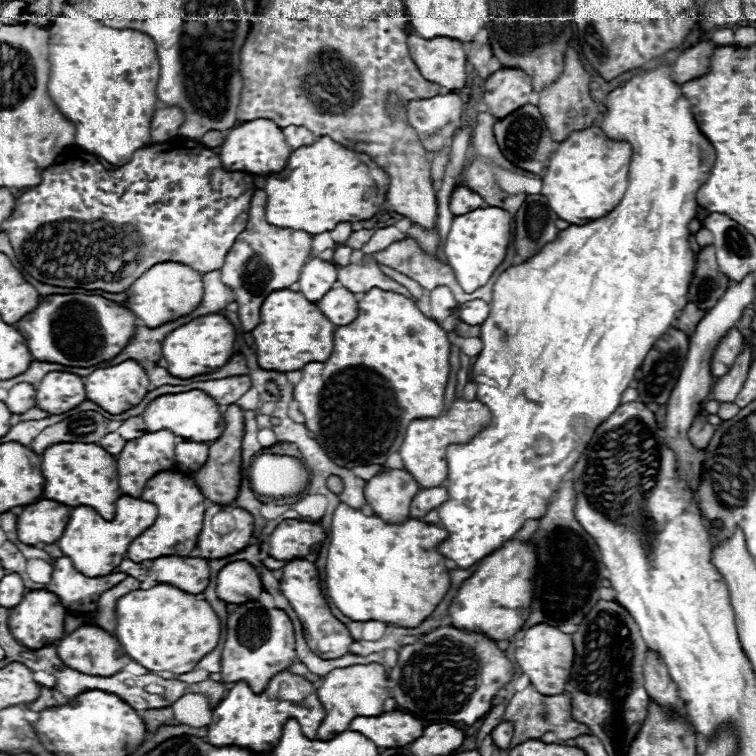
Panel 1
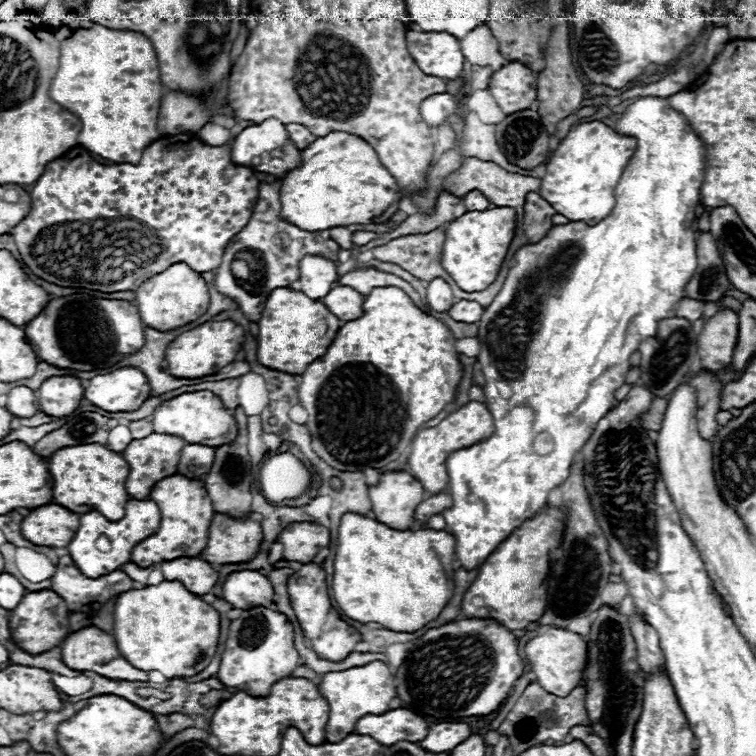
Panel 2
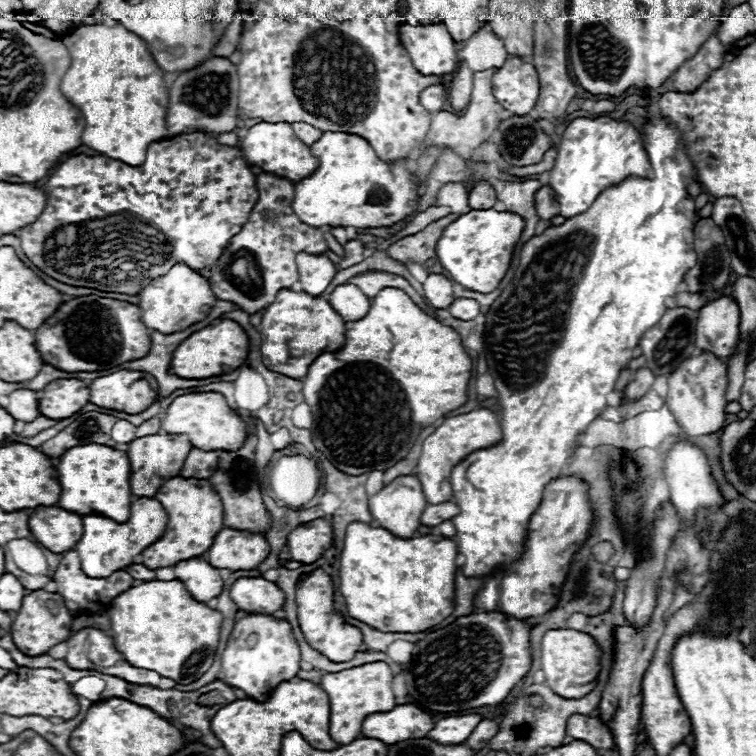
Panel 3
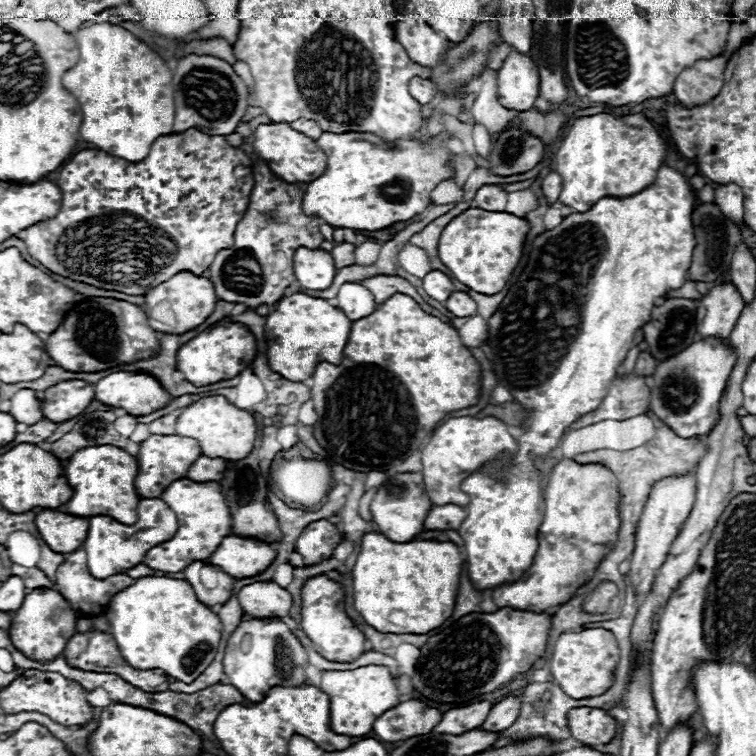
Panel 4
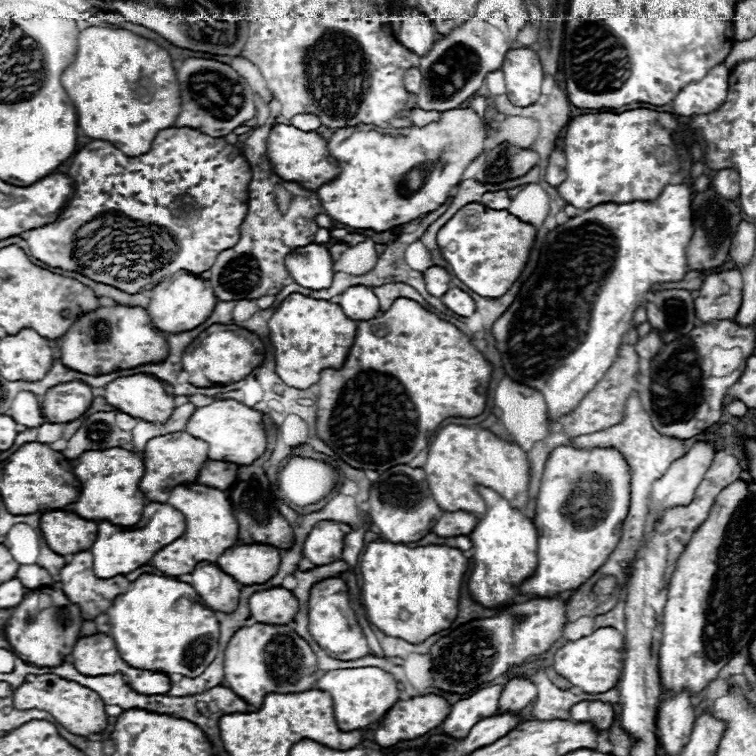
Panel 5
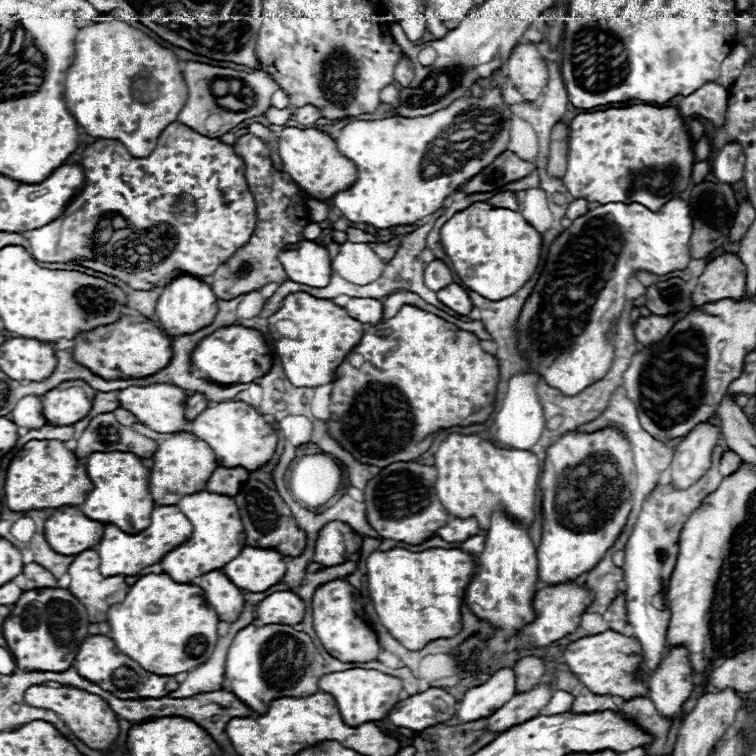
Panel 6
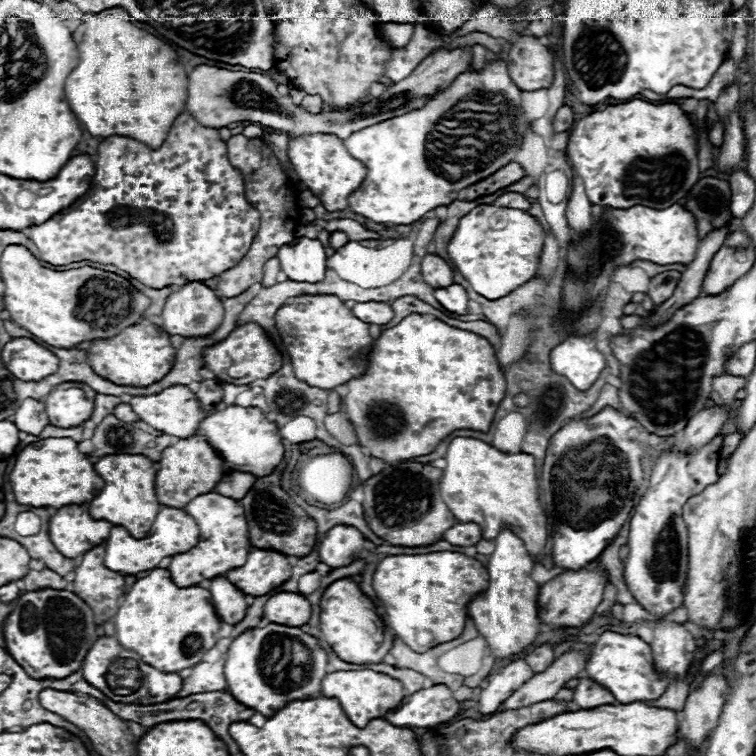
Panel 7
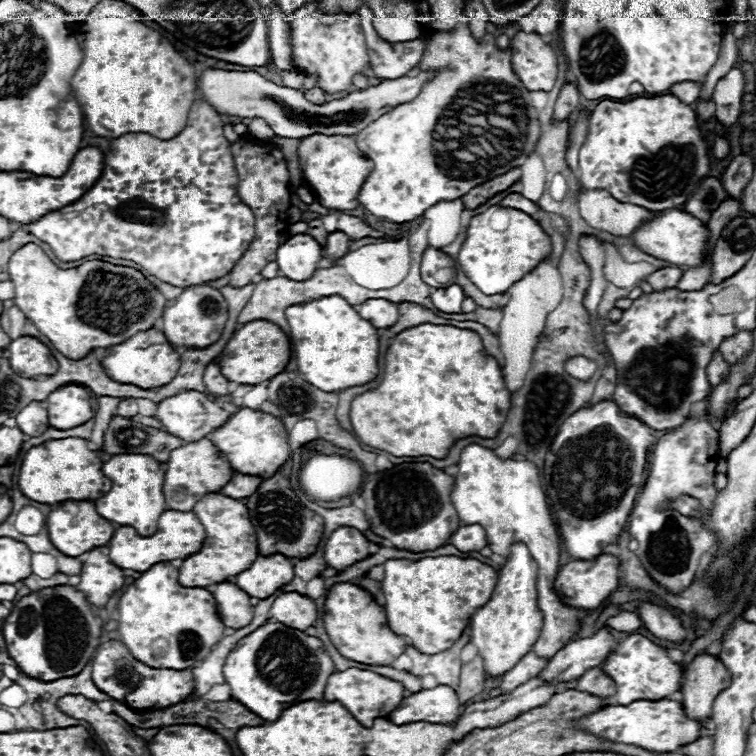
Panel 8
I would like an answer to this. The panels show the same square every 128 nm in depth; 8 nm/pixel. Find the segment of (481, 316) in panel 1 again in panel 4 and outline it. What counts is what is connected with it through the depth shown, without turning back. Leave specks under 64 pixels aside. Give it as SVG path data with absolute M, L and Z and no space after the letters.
M456 292L456 294L452 294L452 298L448 298L448 302L444 302L444 306L446 306L454 316L458 316L458 318L476 314L476 302L474 302L466 292Z

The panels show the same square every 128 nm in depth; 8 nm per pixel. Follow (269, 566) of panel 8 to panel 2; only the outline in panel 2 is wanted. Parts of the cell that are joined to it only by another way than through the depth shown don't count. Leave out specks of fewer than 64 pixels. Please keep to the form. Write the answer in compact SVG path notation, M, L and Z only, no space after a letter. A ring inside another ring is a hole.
M216 512L208 530L208 544L198 556L210 564L246 562L258 554L260 542L262 542L262 528L256 520L252 518L228 520L228 516ZM222 522L230 524L226 532L220 532Z

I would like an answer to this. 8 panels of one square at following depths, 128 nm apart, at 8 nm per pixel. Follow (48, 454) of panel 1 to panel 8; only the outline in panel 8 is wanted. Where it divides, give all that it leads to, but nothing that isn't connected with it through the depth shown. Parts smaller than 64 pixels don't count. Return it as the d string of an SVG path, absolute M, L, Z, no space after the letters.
M116 454L102 464L102 472L112 480L112 488L102 498L94 500L96 512L112 524L132 526L138 534L152 536L156 532L160 514L166 510L162 494L164 470L160 462L146 454Z

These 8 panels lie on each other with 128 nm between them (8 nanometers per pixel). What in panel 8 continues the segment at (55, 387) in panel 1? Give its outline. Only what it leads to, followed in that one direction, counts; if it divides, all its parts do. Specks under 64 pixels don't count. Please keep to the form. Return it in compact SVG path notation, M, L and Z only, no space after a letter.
M76 384L54 390L46 398L44 408L48 412L50 426L58 430L76 428L94 416L94 404L90 400L90 390L84 386L76 386Z

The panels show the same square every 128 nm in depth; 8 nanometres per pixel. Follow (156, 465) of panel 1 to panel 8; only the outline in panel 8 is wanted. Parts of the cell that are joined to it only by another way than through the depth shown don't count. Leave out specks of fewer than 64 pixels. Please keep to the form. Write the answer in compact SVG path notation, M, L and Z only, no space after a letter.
M196 440L196 442L188 442L176 450L172 450L168 462L166 462L166 470L164 470L164 484L162 484L162 492L164 492L164 502L168 510L192 510L194 504L210 492L220 492L232 478L234 470L228 462L228 458L208 440Z

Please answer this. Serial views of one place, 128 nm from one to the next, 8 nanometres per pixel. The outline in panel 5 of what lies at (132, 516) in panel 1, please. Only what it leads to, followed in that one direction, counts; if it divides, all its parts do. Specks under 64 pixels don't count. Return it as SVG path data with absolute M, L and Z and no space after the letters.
M148 502L142 510L142 520L130 528L116 526L108 520L98 522L98 536L94 544L90 546L90 554L94 556L94 574L98 578L112 578L118 574L128 574L144 564L150 562L152 554L160 550L160 546L168 546L168 542L174 542L184 534L186 522L184 516L178 510L172 510L168 504L160 502Z

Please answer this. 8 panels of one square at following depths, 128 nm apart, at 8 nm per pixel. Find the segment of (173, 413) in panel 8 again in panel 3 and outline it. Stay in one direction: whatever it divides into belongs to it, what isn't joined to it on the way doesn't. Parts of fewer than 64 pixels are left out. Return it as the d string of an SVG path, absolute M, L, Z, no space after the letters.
M118 370L90 384L90 402L126 414L138 414L156 400L156 384L142 372Z

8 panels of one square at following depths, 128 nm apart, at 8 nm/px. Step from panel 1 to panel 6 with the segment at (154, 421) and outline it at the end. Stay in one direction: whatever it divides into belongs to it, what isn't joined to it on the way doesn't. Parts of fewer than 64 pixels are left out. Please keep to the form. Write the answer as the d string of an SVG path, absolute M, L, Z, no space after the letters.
M234 400L218 402L216 406L206 408L196 416L188 432L210 444L220 466L244 466L246 470L258 470L262 464L266 464L272 458L278 442L276 430L266 422L262 414L258 414L254 406Z

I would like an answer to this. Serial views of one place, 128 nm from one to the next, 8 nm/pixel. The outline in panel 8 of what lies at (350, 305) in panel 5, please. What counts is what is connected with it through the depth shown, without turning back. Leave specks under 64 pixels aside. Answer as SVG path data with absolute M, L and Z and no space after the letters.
M366 300L356 306L358 314L374 328L388 328L398 320L398 304L388 300Z

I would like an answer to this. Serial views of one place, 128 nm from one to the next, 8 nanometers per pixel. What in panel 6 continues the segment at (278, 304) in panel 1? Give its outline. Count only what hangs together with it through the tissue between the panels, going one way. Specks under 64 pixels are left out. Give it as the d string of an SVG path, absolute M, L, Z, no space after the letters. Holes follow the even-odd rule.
M294 292L288 298L284 298L280 310L272 314L268 320L270 334L274 338L274 352L278 354L286 378L296 388L316 388L322 384L332 382L334 370L344 362L346 354L360 342L364 334L364 324L350 318L348 312L334 304L332 300L314 298L306 292ZM290 322L290 328L278 330L278 324Z

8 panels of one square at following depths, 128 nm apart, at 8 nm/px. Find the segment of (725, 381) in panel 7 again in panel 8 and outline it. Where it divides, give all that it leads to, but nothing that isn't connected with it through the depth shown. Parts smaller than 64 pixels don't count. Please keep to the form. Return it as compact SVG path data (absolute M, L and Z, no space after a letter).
M716 352L714 356L712 356L712 360L710 360L710 364L708 364L708 370L706 370L706 374L708 374L708 382L712 384L712 386L718 386L724 378L726 378L726 374L728 374L728 364L724 362L724 358L720 356L720 352Z

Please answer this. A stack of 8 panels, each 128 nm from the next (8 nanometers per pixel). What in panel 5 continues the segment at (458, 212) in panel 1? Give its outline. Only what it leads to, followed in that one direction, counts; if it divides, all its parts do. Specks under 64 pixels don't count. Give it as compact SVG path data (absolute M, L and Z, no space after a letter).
M498 190L498 192L484 192L480 198L480 204L492 210L506 210L510 206L510 196L506 190Z

